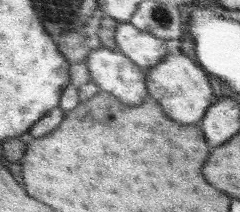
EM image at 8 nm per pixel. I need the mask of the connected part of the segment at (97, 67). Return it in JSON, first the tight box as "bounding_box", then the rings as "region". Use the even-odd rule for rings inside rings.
{"bounding_box":[83,46,149,106],"region":[[[102,46],[90,52],[83,64],[89,70],[88,79],[96,83],[100,91],[106,91],[114,95],[118,101],[130,104],[130,106],[138,106],[149,98],[148,69],[138,66],[133,59],[122,54],[121,51]]]}

